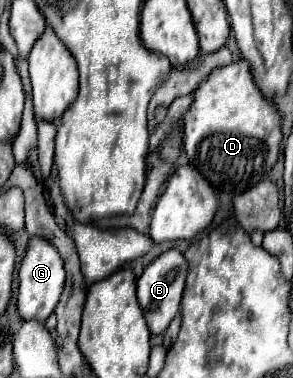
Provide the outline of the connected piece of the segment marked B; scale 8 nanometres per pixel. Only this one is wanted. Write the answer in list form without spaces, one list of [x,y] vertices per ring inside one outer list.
[[[167,250],[161,256],[157,256],[137,280],[137,300],[141,304],[151,334],[163,334],[171,324],[171,320],[177,316],[185,288],[185,276],[187,276],[187,262],[183,254],[179,250]]]

